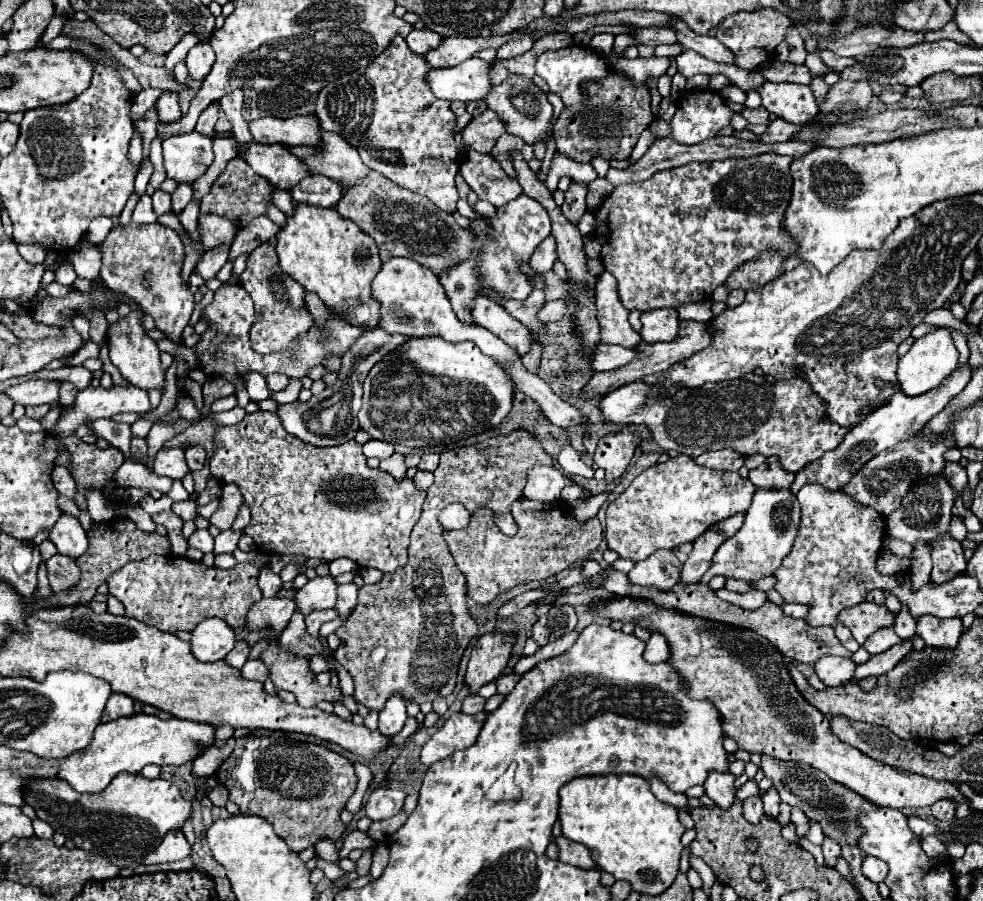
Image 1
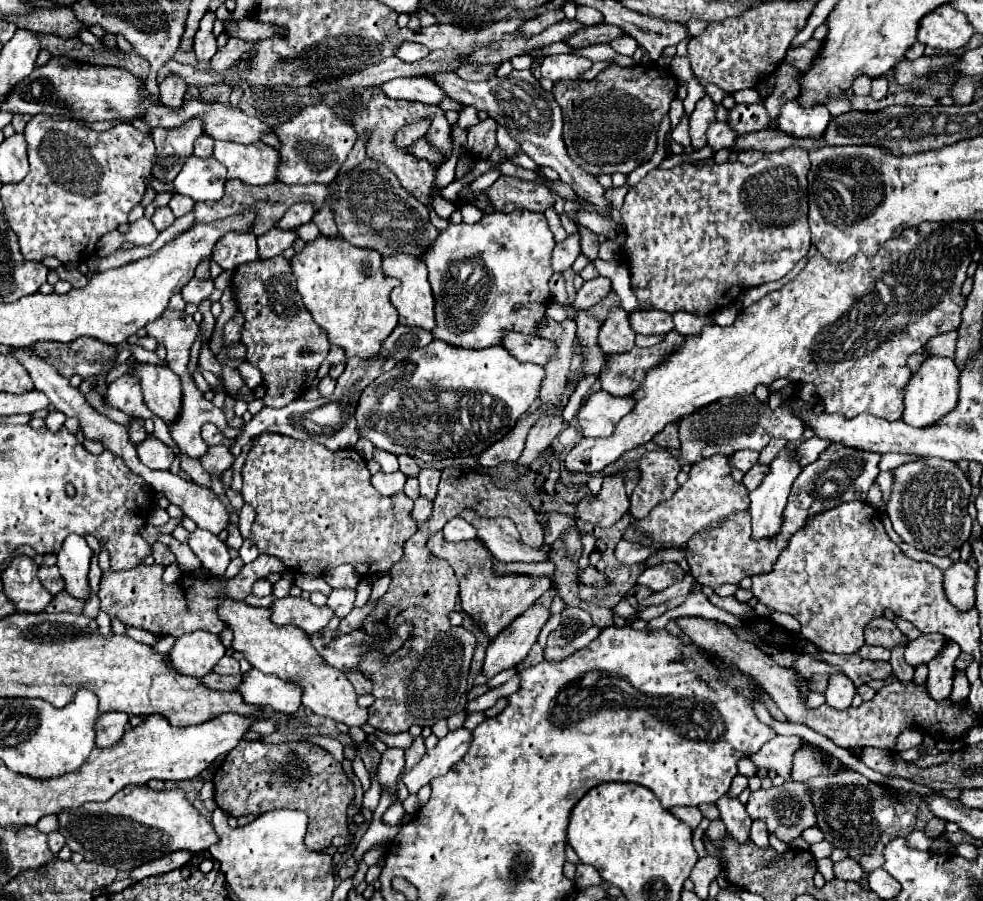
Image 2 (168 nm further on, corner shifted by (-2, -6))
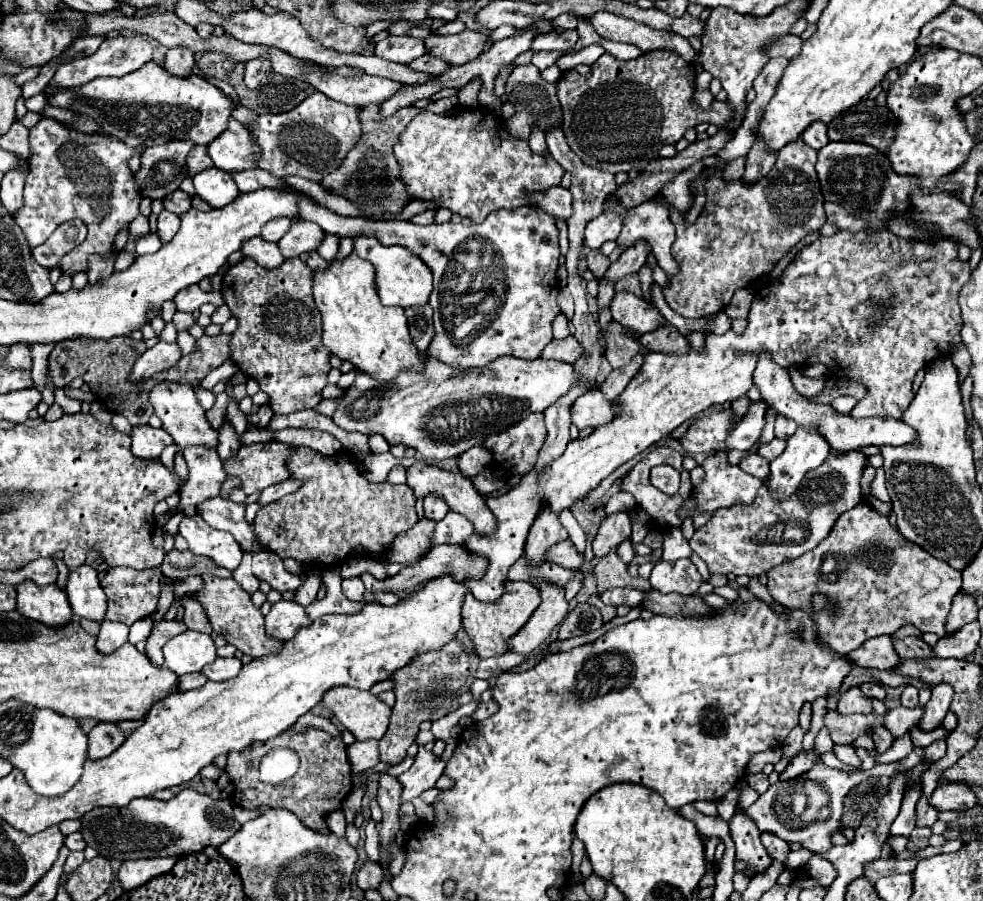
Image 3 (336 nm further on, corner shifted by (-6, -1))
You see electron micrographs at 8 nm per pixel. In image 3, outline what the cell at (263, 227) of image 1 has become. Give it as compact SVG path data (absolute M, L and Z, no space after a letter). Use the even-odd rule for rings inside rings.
M311 221L293 223L291 229L277 241L277 247L285 257L297 257L305 251L317 249L323 235L323 229Z

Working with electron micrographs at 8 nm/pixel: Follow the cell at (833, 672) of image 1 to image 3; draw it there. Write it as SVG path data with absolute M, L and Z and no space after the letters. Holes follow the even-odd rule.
M849 687L839 703L837 703L837 711L843 713L843 715L849 715L849 713L869 713L871 711L871 701L865 699L865 695L861 693L859 687Z

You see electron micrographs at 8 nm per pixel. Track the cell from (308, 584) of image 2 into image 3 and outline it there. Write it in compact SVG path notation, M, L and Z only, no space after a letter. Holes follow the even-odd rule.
M259 551L252 555L252 571L257 579L267 581L277 591L295 591L301 585L301 579L285 571L283 560L271 551Z

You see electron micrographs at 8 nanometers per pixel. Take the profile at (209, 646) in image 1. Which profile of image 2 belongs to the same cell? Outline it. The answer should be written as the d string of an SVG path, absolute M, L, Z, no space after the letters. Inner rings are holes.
M191 632L175 640L167 652L167 666L183 676L203 678L225 656L225 646L211 632Z

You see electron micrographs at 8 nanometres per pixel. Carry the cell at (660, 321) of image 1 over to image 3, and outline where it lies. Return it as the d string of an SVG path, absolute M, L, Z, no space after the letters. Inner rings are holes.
M627 291L615 293L611 301L611 313L617 323L633 329L635 333L649 333L667 323L655 305Z

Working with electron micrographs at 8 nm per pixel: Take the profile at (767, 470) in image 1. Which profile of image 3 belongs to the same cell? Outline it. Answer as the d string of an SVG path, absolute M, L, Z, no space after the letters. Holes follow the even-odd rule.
M749 455L749 457L741 459L739 467L741 467L745 473L749 473L749 475L753 475L753 477L757 477L757 479L763 479L763 481L765 481L767 475L769 475L769 461L765 461L765 459L759 457L759 455Z

